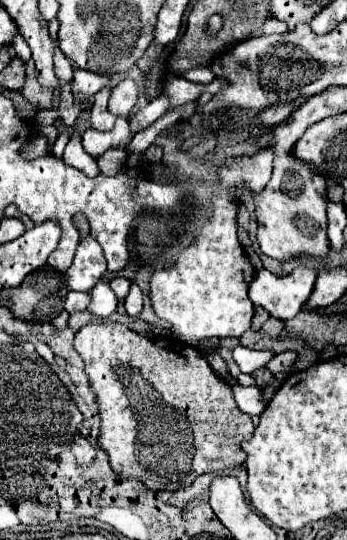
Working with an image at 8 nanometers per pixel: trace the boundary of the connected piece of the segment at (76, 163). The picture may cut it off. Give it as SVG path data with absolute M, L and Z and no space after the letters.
M74 135L74 137L68 141L66 151L64 151L64 163L66 163L66 165L72 165L72 167L76 167L76 169L82 169L82 171L84 171L86 175L90 175L90 177L94 177L94 175L100 173L100 171L98 171L98 165L96 165L96 159L90 157L90 155L84 151L84 147L82 147L78 135Z

